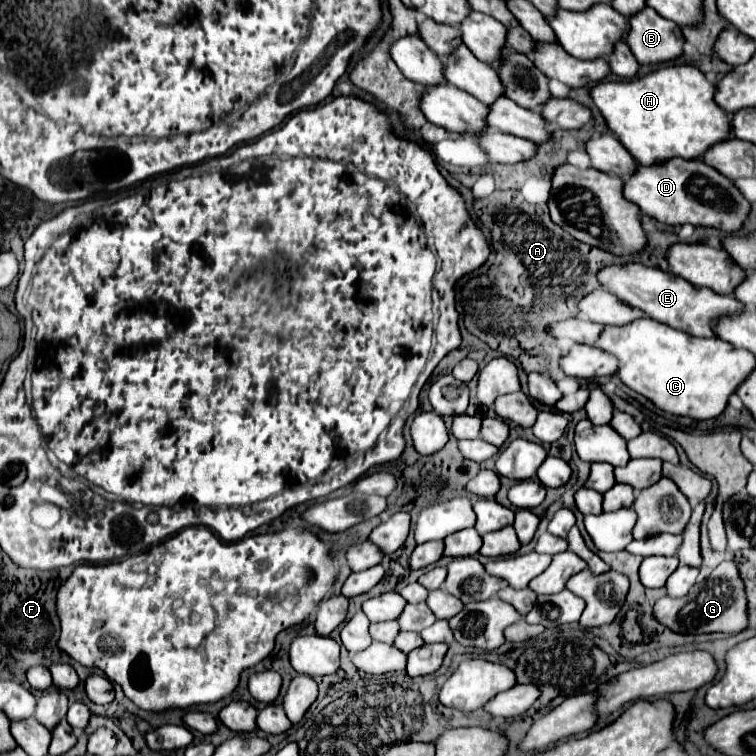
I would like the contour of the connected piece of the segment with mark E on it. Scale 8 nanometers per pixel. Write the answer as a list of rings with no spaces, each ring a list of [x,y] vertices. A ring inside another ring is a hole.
[[[624,262],[624,264],[606,264],[596,274],[600,286],[614,296],[618,296],[620,302],[642,310],[646,316],[672,326],[676,330],[684,330],[690,336],[714,336],[712,322],[718,316],[732,314],[742,308],[738,300],[732,296],[722,296],[712,292],[710,288],[696,288],[684,278],[672,276],[656,266],[644,266],[642,262]]]

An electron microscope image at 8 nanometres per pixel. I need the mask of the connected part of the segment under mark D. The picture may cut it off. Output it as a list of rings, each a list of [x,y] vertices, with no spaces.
[[[672,158],[662,160],[652,166],[638,166],[634,174],[628,176],[624,184],[624,196],[638,204],[640,210],[660,222],[666,224],[700,224],[700,226],[714,226],[722,232],[736,232],[740,230],[750,202],[740,194],[740,190],[716,172],[714,168],[706,166],[700,160],[684,160]]]

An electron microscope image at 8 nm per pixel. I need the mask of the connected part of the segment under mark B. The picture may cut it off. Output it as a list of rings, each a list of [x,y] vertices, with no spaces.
[[[650,6],[630,16],[628,26],[630,30],[624,34],[624,42],[630,46],[640,64],[664,62],[682,54],[684,36],[680,26],[662,18]]]

